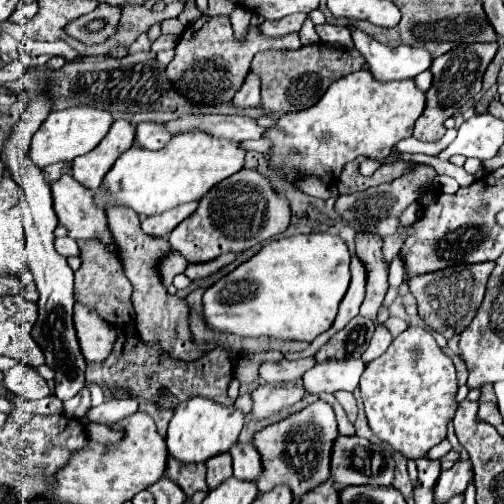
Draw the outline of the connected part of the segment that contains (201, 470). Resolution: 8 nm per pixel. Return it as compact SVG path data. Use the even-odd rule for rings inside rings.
M168 460L166 476L170 480L174 480L184 490L184 494L188 498L196 492L208 492L206 466L204 464L196 464L196 468L180 468L180 464L172 464L172 460Z

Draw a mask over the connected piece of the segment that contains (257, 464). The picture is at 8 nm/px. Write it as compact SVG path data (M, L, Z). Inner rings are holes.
M234 444L230 448L230 454L234 458L234 476L238 480L256 482L262 476L262 458L258 450L250 444Z

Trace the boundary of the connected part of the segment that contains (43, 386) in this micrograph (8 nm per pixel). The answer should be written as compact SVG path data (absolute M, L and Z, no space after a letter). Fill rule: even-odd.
M14 366L10 370L4 372L6 378L6 388L10 392L14 392L16 396L22 396L26 400L34 400L34 398L44 398L53 393L48 390L48 384L44 378L40 378L30 366Z

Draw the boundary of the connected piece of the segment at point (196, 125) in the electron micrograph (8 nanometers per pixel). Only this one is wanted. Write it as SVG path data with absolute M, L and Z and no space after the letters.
M190 114L190 116L182 116L178 120L164 122L164 126L172 136L176 136L180 132L200 130L210 136L226 138L226 140L234 140L234 142L242 142L242 140L250 140L250 138L258 140L264 132L264 128L260 128L254 118L230 116L230 114L204 114L204 116Z

